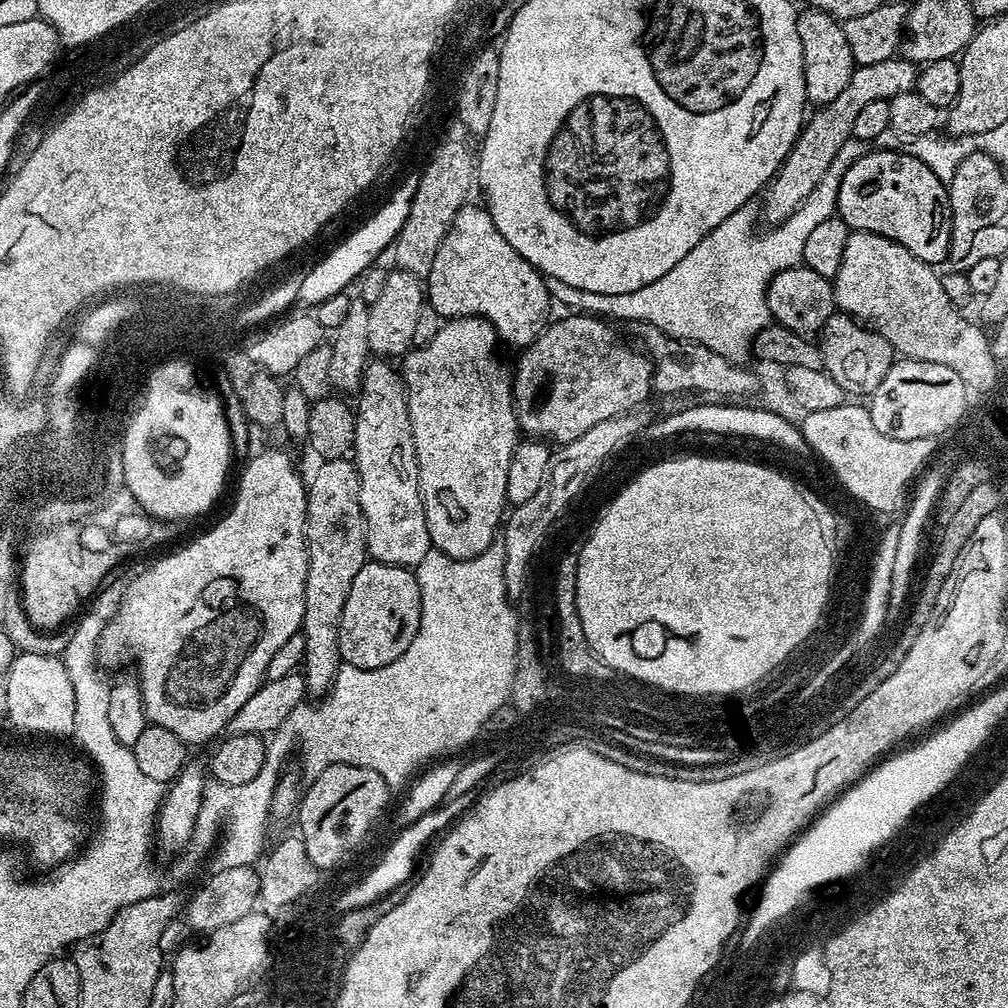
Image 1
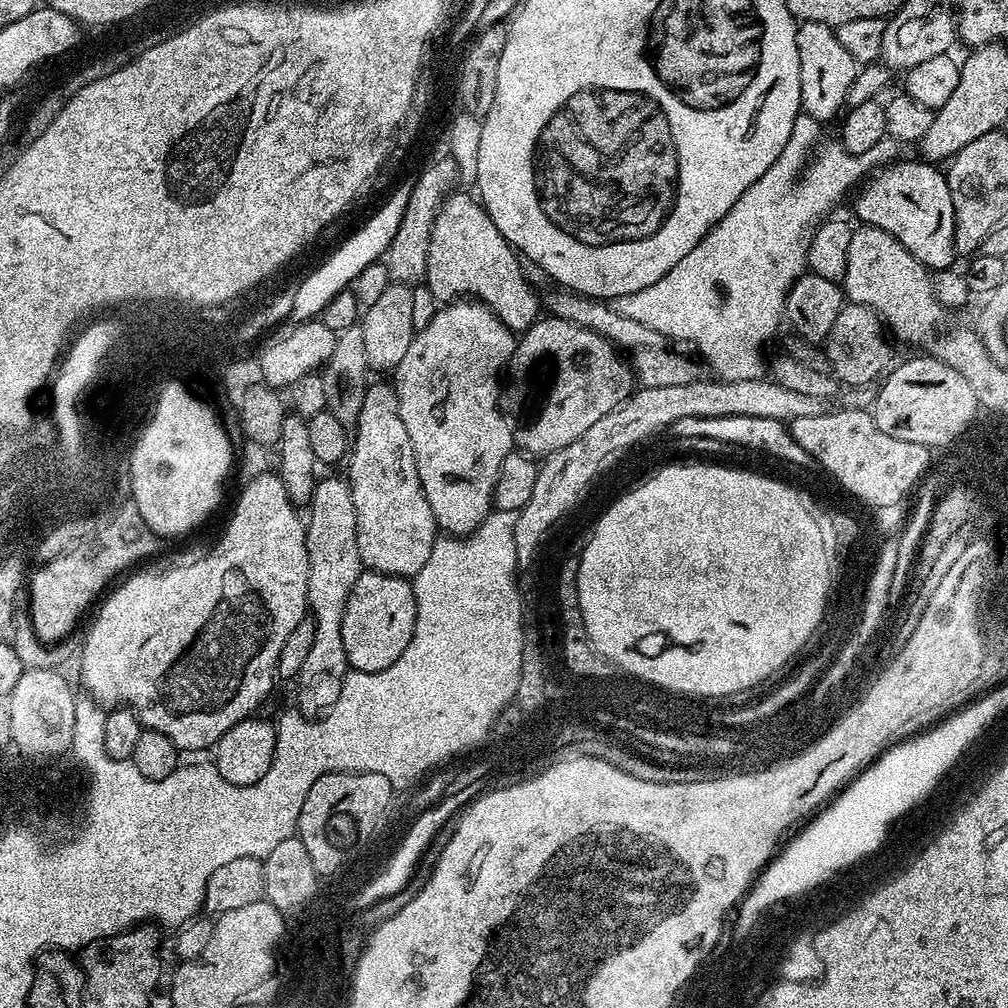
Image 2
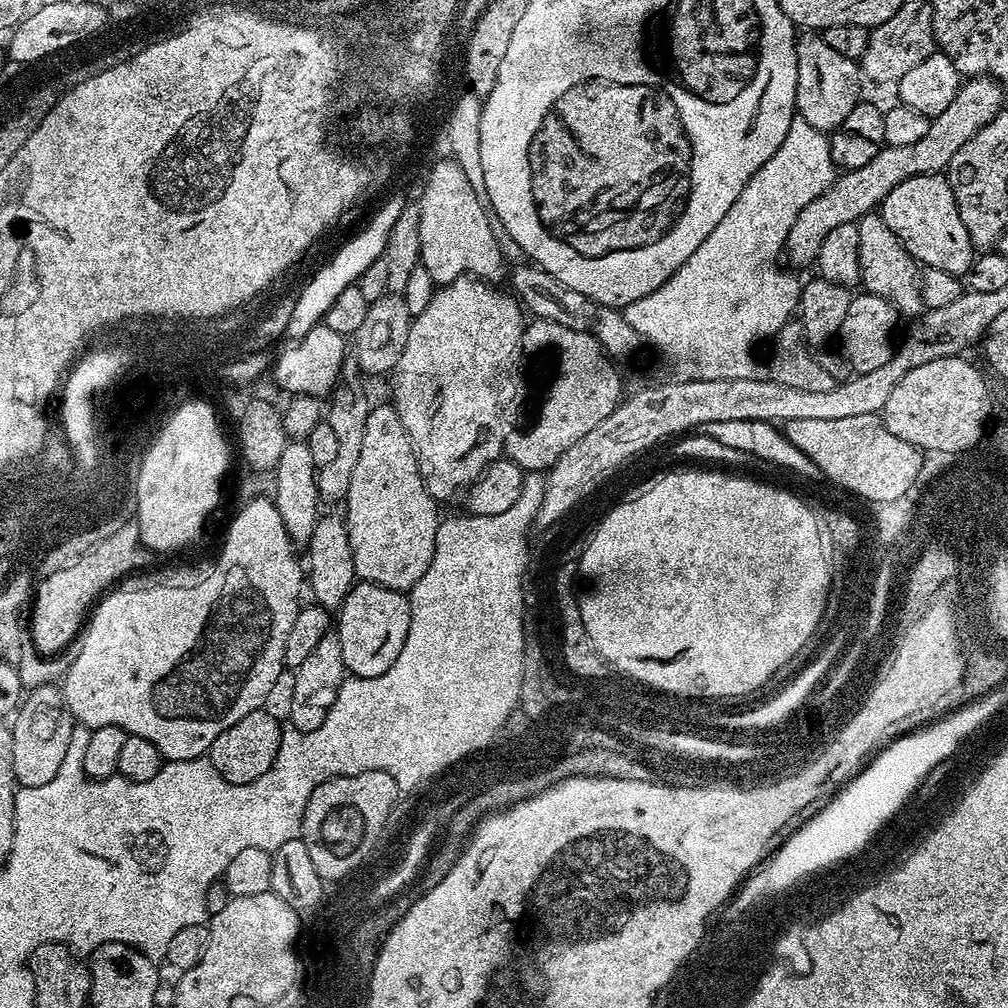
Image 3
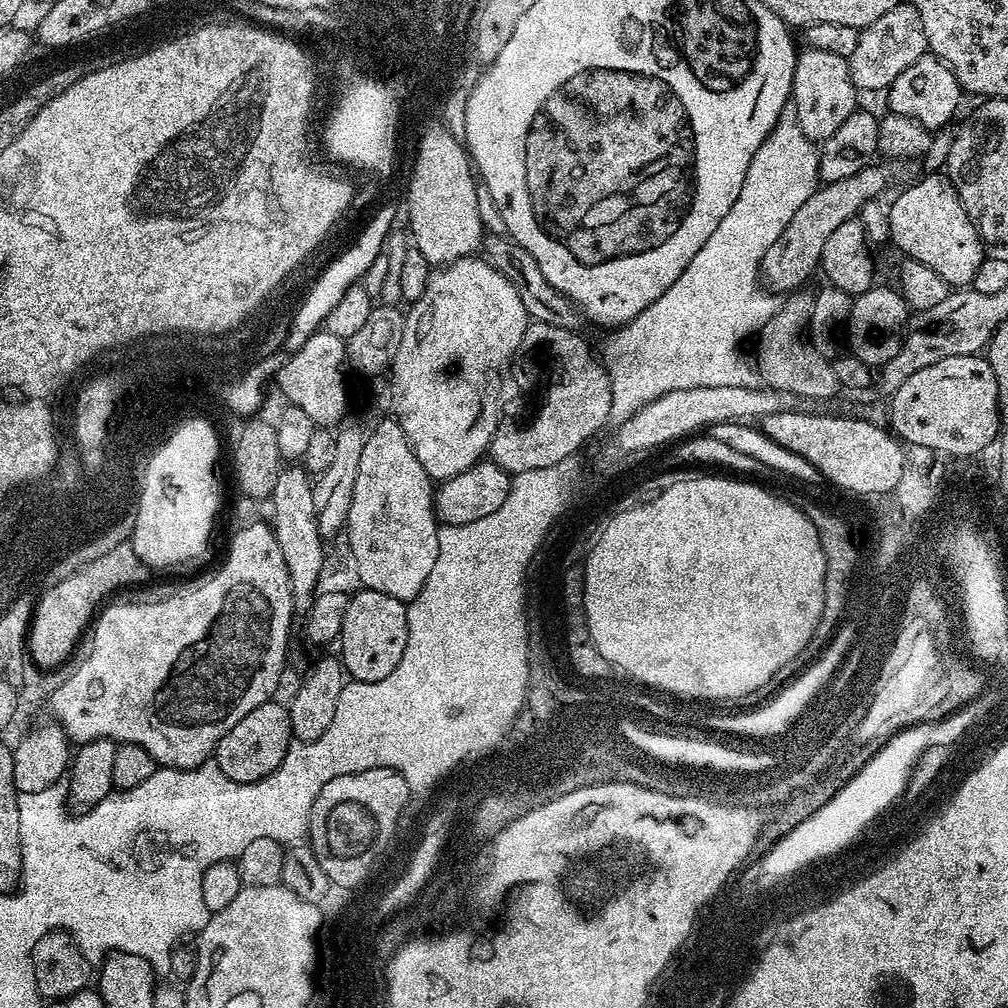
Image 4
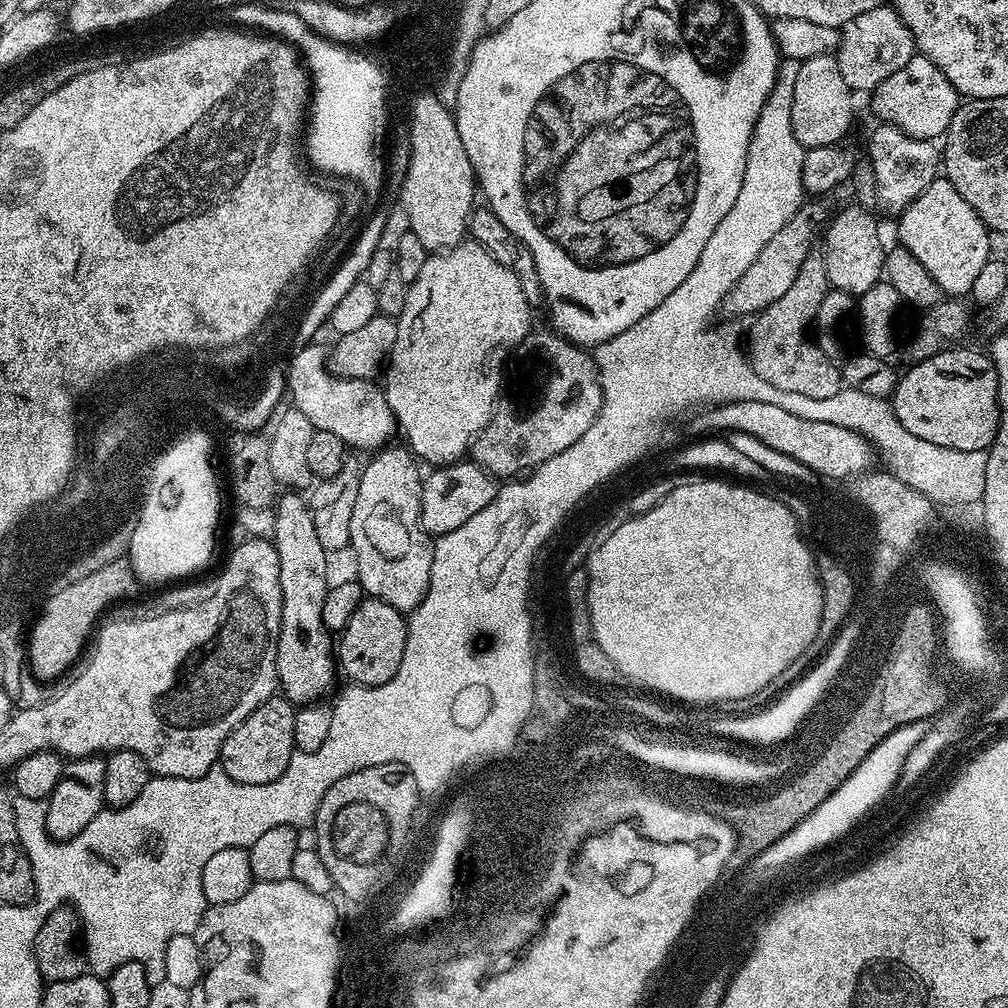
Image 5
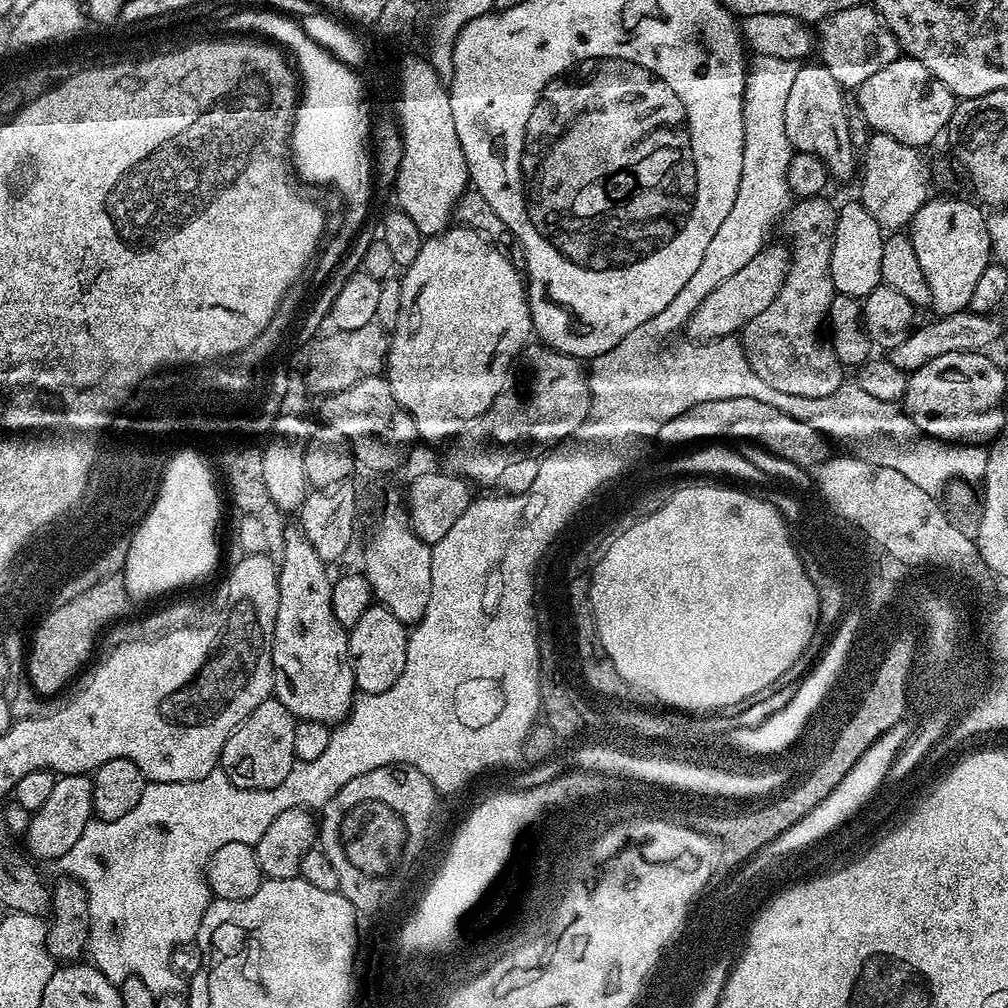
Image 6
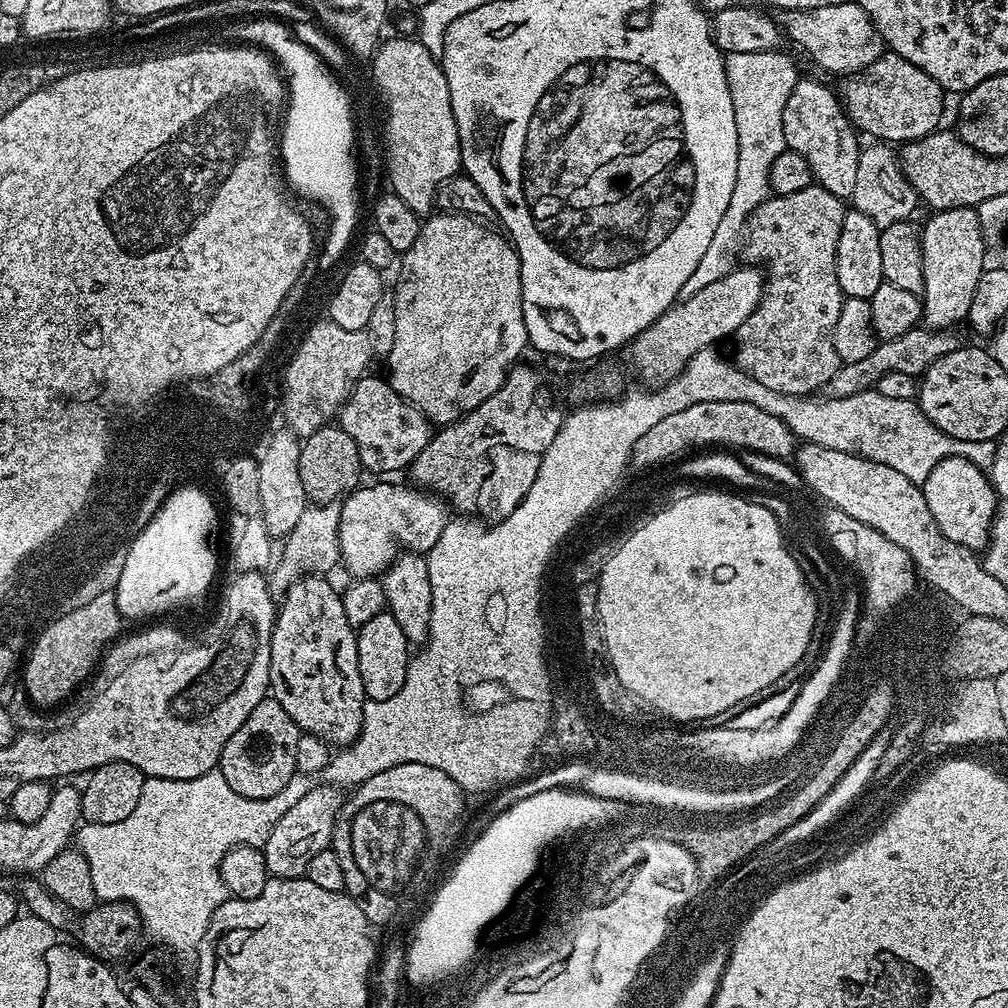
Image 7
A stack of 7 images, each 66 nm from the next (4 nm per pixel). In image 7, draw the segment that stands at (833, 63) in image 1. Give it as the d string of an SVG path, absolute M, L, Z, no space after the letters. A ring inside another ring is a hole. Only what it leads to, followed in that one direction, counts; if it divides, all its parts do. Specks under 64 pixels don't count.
M797 79L790 98L786 98L786 110L782 110L782 134L787 151L797 152L802 154L802 158L806 158L812 171L812 179L819 187L830 190L830 194L841 198L851 197L858 175L858 158L862 144L861 141L856 141L857 129L853 128L852 121L848 119L844 106L833 89L831 92L826 85L819 84L816 80Z

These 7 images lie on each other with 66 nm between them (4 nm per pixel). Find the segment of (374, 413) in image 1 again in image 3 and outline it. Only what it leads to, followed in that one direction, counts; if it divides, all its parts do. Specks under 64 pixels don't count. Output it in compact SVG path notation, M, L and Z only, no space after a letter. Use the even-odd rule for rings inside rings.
M391 403L369 407L362 450L344 506L357 577L366 584L407 593L434 558L434 538L442 516L436 513L438 502L424 484L406 426Z

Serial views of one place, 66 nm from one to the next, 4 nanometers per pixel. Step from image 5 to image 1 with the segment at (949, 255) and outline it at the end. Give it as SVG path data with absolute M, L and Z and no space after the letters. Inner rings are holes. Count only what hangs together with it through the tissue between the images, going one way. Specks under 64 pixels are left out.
M876 148L858 158L842 176L838 186L836 215L848 223L853 232L869 232L882 238L898 242L914 258L933 266L943 265L948 259L950 234L952 233L952 211L948 205L946 184L911 151L894 152L886 148Z

